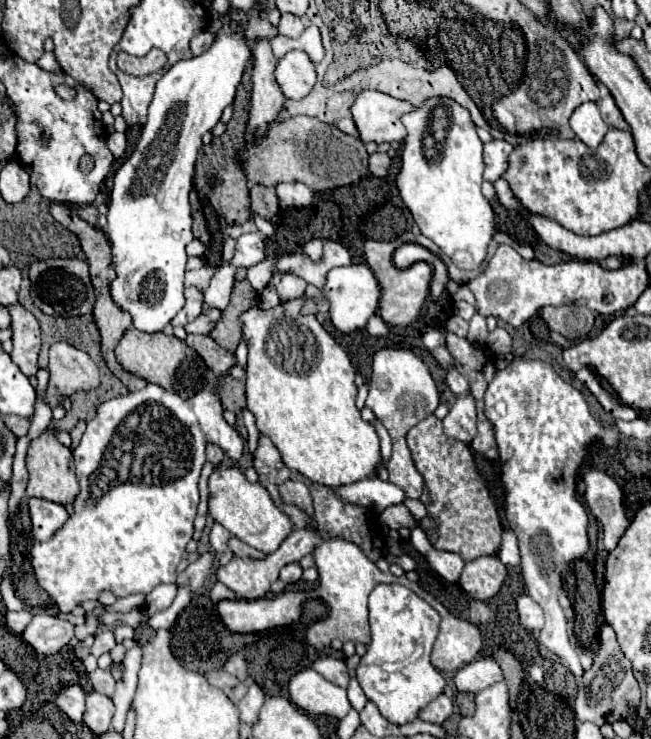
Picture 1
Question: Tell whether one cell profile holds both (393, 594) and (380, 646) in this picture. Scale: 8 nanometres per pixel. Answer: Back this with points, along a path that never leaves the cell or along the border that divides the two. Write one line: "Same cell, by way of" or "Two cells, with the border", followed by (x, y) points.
Same cell, by way of (388, 620)

